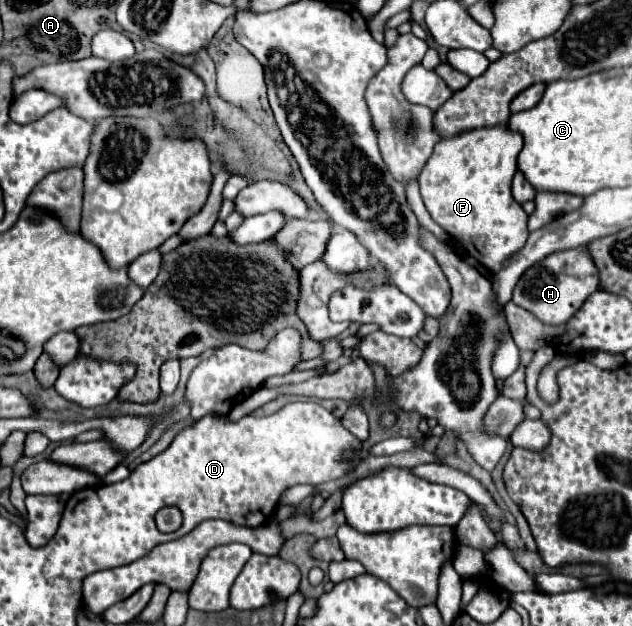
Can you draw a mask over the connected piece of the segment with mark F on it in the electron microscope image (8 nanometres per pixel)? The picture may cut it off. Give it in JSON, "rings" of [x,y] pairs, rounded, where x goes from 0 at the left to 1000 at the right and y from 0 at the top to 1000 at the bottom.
{"rings":[[[802,200],[745,206],[745,209],[695,225],[685,238],[679,260],[663,280],[666,315],[682,350],[695,363],[701,363],[707,375],[726,382],[742,411],[755,414],[764,427],[771,427],[780,436],[793,430],[802,411],[809,411],[831,391],[834,375],[837,375],[834,340],[824,334],[821,324],[812,321],[812,312],[809,312],[809,289],[818,273],[818,248],[824,235],[828,235],[824,212],[809,209]]]}

